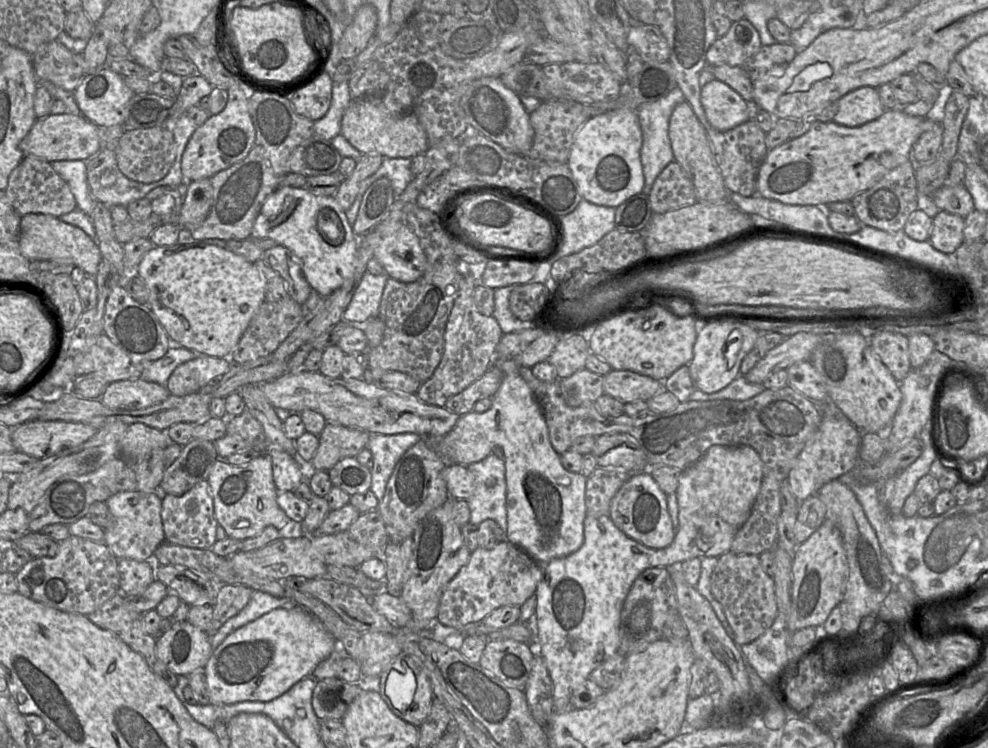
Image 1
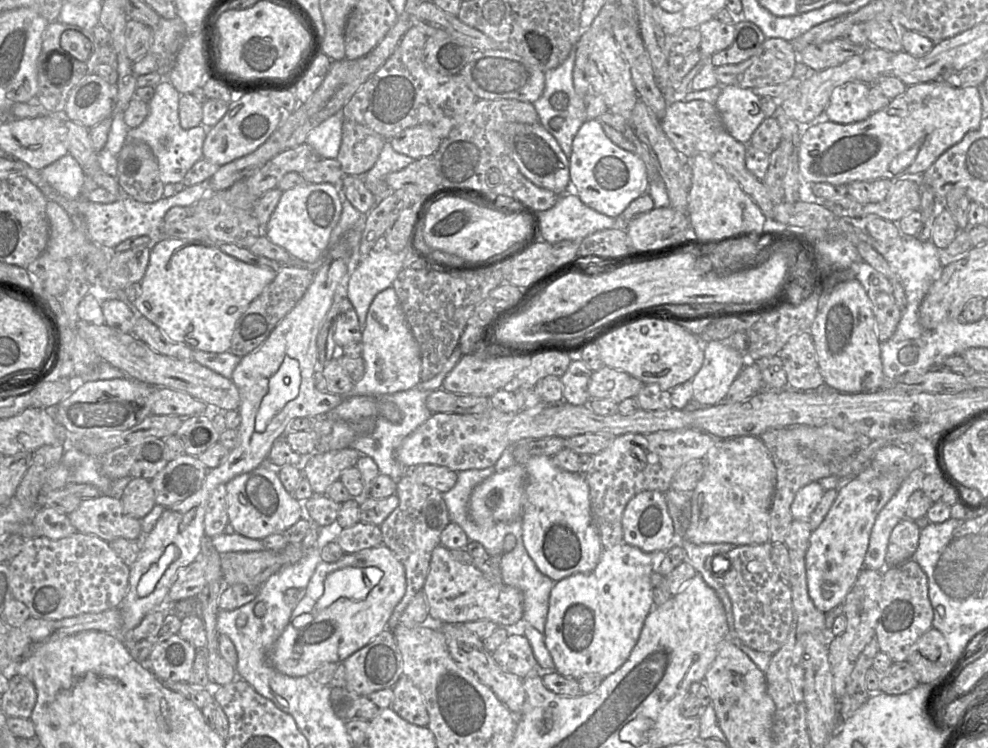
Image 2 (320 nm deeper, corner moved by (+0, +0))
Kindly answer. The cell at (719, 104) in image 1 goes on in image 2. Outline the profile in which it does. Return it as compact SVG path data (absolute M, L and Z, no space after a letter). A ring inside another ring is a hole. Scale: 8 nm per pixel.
M722 86L715 102L727 132L738 142L748 145L753 133L766 119L760 97L751 89Z

